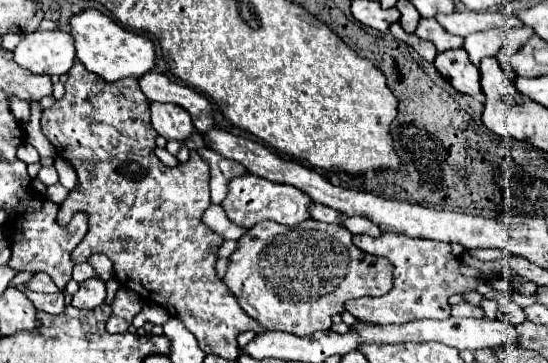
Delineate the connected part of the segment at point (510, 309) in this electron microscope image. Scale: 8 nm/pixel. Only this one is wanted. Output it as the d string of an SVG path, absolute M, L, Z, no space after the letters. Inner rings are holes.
M509 302L509 304L501 306L501 310L503 310L505 314L501 312L501 314L499 314L499 318L501 318L501 320L505 320L505 316L507 316L507 320L509 320L511 324L515 324L515 326L527 320L527 318L525 318L525 314L523 314L523 308L519 308L515 302Z

